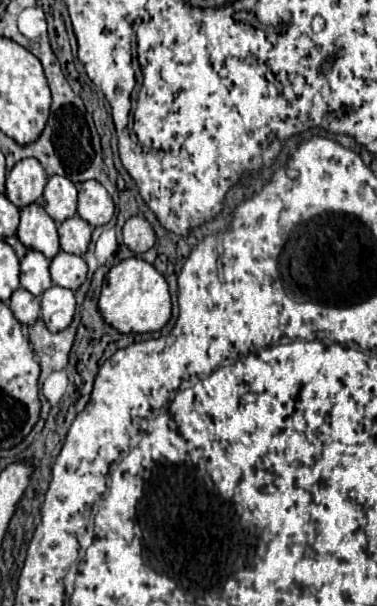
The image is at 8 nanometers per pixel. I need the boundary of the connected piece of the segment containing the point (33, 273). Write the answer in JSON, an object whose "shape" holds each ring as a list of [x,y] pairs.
{"shape":[[[30,250],[26,258],[20,262],[20,286],[34,296],[44,294],[52,286],[48,268],[50,260],[44,254]]]}

